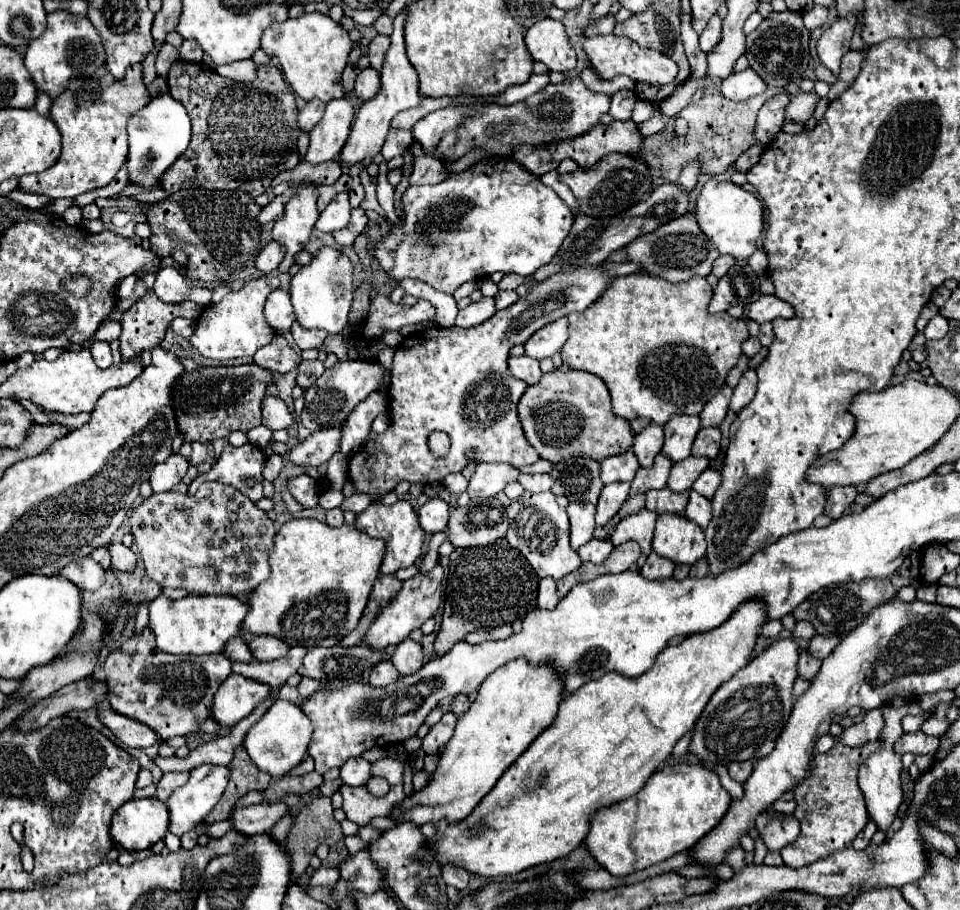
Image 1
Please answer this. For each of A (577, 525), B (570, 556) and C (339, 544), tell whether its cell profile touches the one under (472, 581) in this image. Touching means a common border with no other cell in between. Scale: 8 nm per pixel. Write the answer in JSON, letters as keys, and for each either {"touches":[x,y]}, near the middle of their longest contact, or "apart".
{"A":"apart","B":{"touches":[522,556]},"C":"apart"}

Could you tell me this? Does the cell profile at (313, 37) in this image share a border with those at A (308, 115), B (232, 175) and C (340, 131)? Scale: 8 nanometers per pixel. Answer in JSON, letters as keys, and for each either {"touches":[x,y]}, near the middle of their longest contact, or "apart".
{"A":{"touches":[317,98]},"B":{"touches":[283,77]},"C":{"touches":[335,98]}}

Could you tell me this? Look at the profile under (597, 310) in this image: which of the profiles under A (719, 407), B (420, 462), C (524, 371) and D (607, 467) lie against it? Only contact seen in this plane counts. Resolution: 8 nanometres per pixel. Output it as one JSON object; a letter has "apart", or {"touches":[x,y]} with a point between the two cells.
{"A":{"touches":[711,398]},"B":{"touches":[592,302]},"C":"apart","D":"apart"}

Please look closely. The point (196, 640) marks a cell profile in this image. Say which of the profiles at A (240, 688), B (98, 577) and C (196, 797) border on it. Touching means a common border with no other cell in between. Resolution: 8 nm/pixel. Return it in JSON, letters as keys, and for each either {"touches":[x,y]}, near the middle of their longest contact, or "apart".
{"A":"apart","B":"apart","C":"apart"}

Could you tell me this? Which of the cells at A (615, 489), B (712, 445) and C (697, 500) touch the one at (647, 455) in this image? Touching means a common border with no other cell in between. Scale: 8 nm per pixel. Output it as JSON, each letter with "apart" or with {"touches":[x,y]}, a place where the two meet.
{"A":"apart","B":"apart","C":"apart"}

